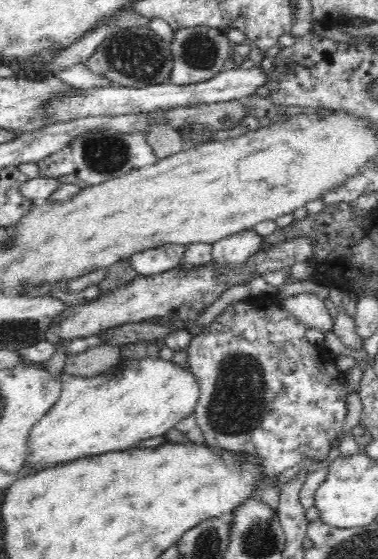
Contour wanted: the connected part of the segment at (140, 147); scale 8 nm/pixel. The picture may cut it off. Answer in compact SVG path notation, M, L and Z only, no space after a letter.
M113 129L94 130L79 135L74 140L75 142L63 147L63 150L36 163L39 166L40 178L59 179L61 176L73 174L83 185L96 186L158 162L153 147L141 133L121 133Z

